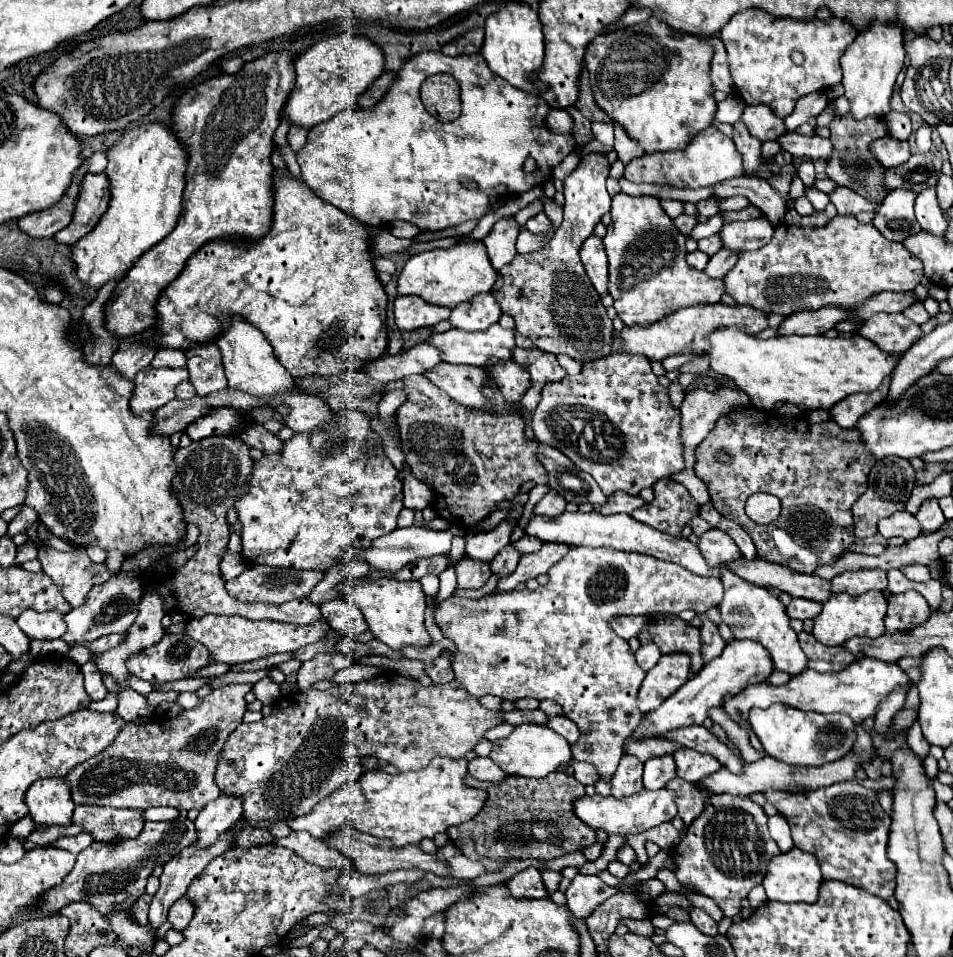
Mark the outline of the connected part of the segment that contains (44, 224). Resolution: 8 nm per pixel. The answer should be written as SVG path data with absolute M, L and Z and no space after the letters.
M83 162L75 176L71 186L67 188L65 196L51 208L41 210L41 212L33 212L27 214L23 218L19 218L19 228L23 228L23 232L27 232L29 236L35 238L45 238L45 236L53 236L59 230L63 230L65 226L69 226L69 222L73 220L73 212L75 212L75 202L79 196L79 188L83 178L89 174L89 162Z

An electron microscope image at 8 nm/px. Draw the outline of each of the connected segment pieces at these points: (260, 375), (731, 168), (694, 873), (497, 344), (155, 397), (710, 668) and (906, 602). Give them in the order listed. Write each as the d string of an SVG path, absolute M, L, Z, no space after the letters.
M233 316L229 328L217 336L215 344L221 350L225 374L231 388L275 402L273 408L281 414L283 424L293 432L313 432L317 428L327 428L325 422L331 418L329 404L325 404L319 396L311 396L295 390L293 378L275 358L273 348L267 342L265 334L257 330L253 324L249 324L241 316Z
M709 126L695 140L691 140L691 146L679 152L651 152L651 156L643 156L633 160L629 166L625 166L625 178L641 184L669 184L675 188L703 188L713 186L719 180L743 176L743 158L739 156L739 150L735 148L733 140L719 132L717 128Z
M711 796L705 810L693 820L685 838L677 846L677 880L695 886L709 896L725 916L733 918L741 912L741 900L751 888L761 884L767 864L779 854L777 844L767 830L767 814L759 804L745 796Z
M493 324L485 332L463 332L453 328L443 334L431 334L425 342L443 352L443 362L483 366L491 356L511 360L511 350L515 348L513 336L515 330L505 330L499 324Z
M145 368L135 376L131 410L135 414L153 412L175 398L175 386L189 380L187 368Z
M733 640L725 646L725 650L719 658L711 660L703 668L703 672L699 672L699 676L693 676L691 680L687 680L687 684L683 684L673 696L669 696L665 700L665 704L661 704L657 710L649 712L631 738L635 738L635 740L651 738L651 736L659 736L669 730L675 730L675 728L703 724L703 720L707 718L707 712L711 708L721 706L723 696L737 694L749 684L765 682L773 670L775 670L775 666L771 664L771 656L769 656L767 648L763 648L759 642L751 642L751 640Z
M915 590L889 596L885 632L911 632L911 628L927 622L927 616L931 616L929 604Z

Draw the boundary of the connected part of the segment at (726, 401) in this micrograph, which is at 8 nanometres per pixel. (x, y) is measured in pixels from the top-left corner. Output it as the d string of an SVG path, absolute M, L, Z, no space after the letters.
M719 388L717 394L707 390L693 390L685 396L681 404L683 416L683 442L685 442L685 466L695 464L695 448L711 432L715 420L729 410L749 406L749 396L739 390Z

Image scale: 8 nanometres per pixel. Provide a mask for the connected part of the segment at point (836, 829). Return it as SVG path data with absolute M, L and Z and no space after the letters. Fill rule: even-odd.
M841 782L831 788L821 788L805 794L767 792L767 800L783 814L791 826L795 848L813 854L819 860L823 880L839 880L867 890L883 900L893 896L895 890L895 866L887 860L887 836L889 816L879 808L875 792L857 782ZM815 822L821 828L819 840L809 840L805 826Z

